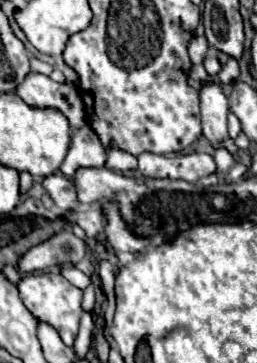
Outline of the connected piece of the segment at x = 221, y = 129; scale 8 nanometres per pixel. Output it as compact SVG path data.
M206 82L200 90L200 108L202 108L202 132L214 148L226 148L236 156L238 146L228 134L228 98L224 96L220 84Z

